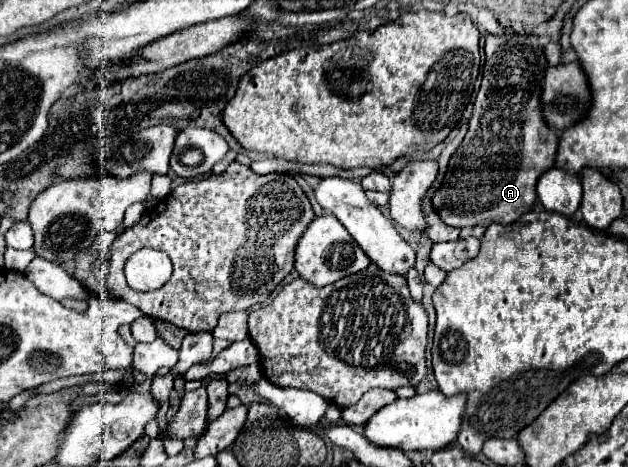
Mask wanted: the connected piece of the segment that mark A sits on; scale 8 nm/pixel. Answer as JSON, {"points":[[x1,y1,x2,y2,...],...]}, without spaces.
{"points":[[504,33,500,37,486,37,486,63,482,71,482,85,474,101,470,129,458,151,450,157,448,171,432,197,432,207,440,219,450,227,476,227,502,223,512,225,536,205,536,183,542,173,554,167,558,135,552,131,540,113,540,81,546,71,546,57,536,37]]}

